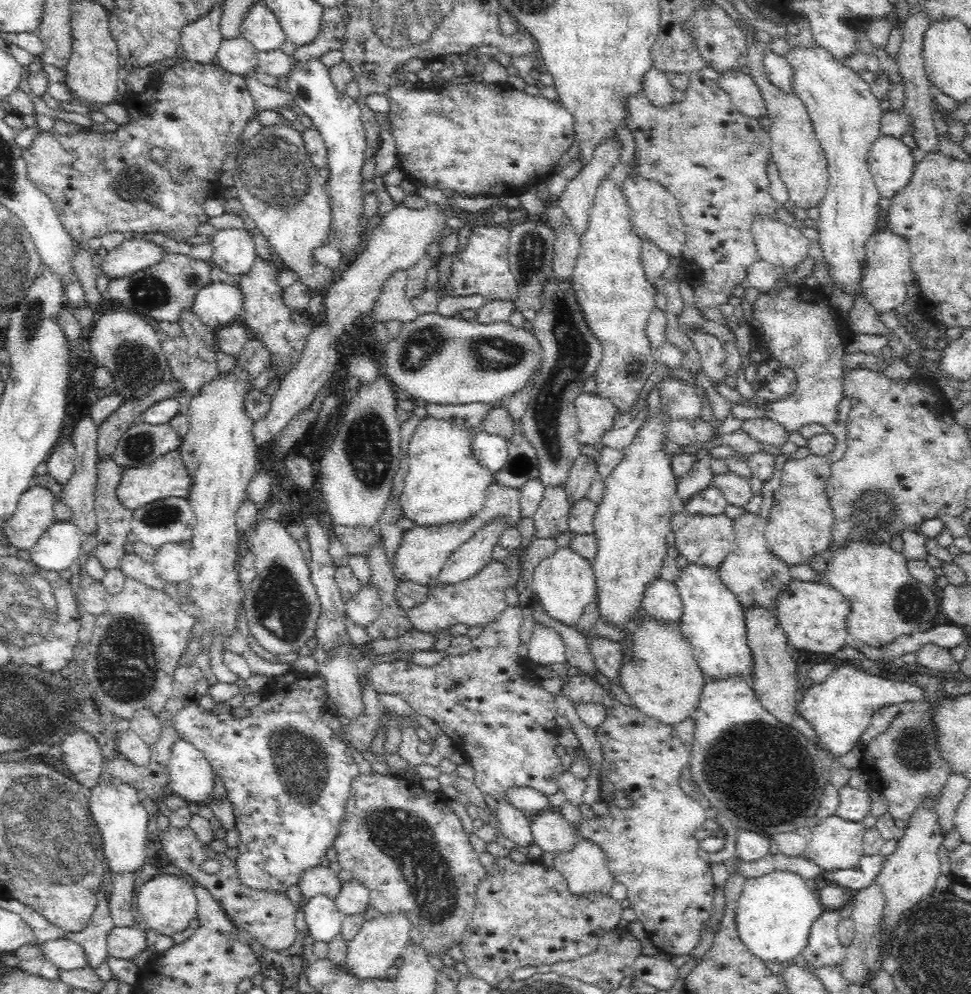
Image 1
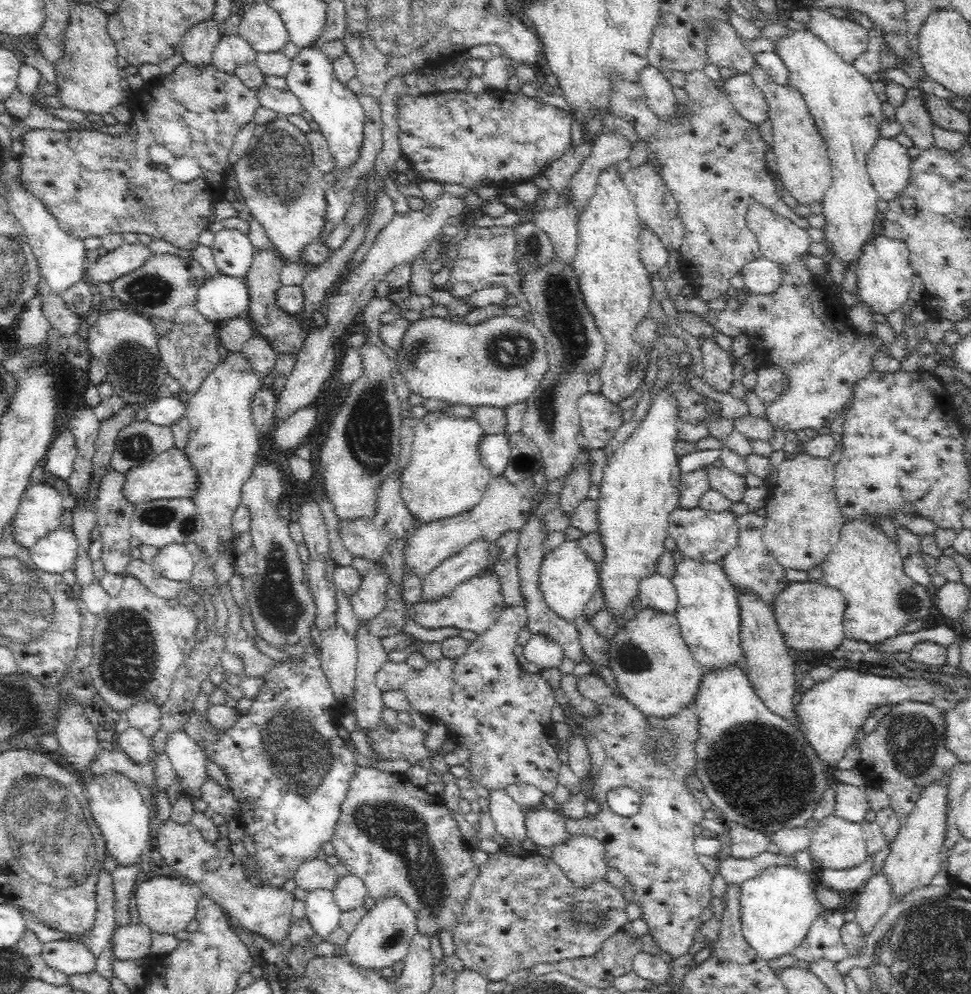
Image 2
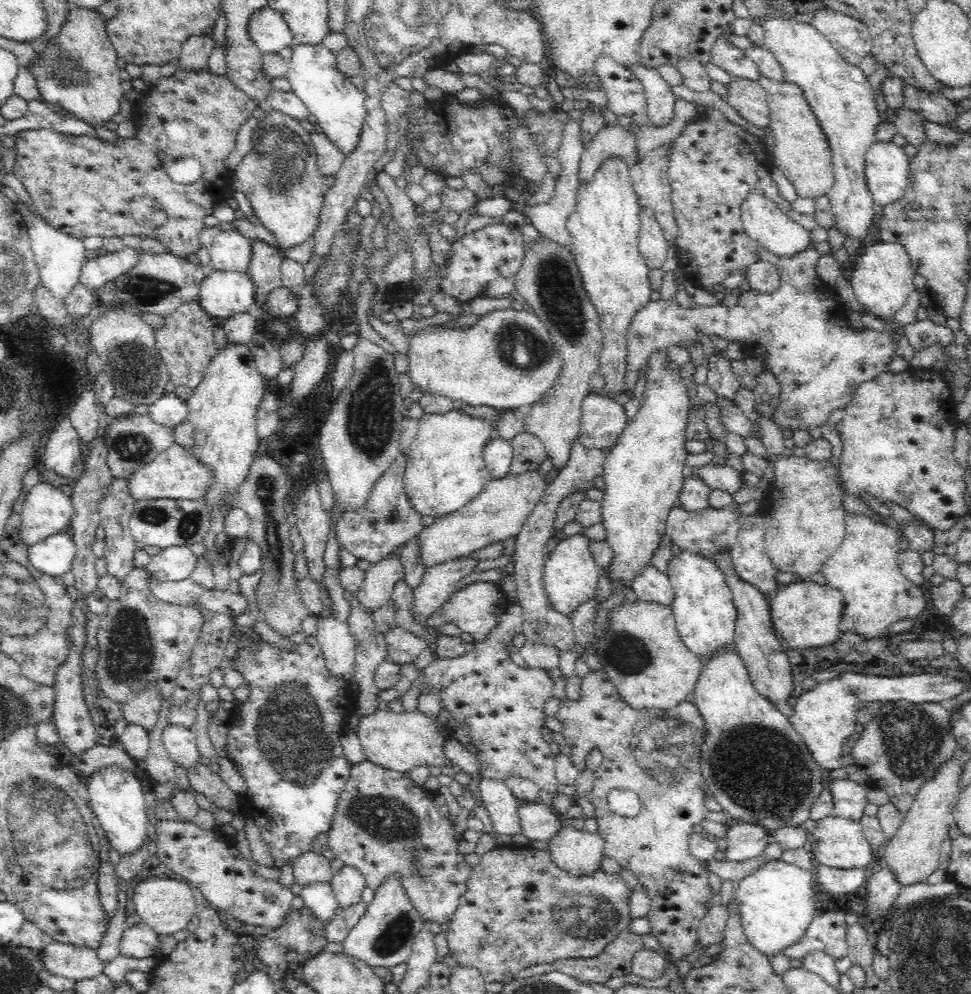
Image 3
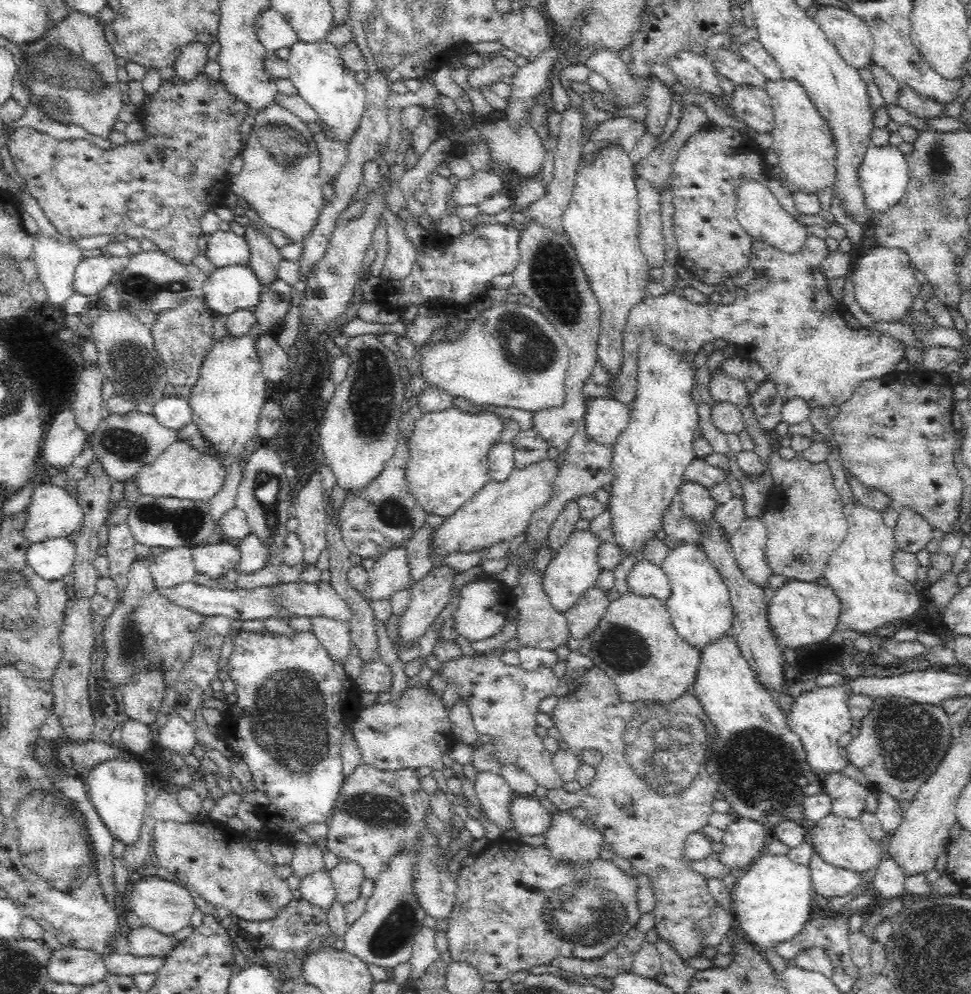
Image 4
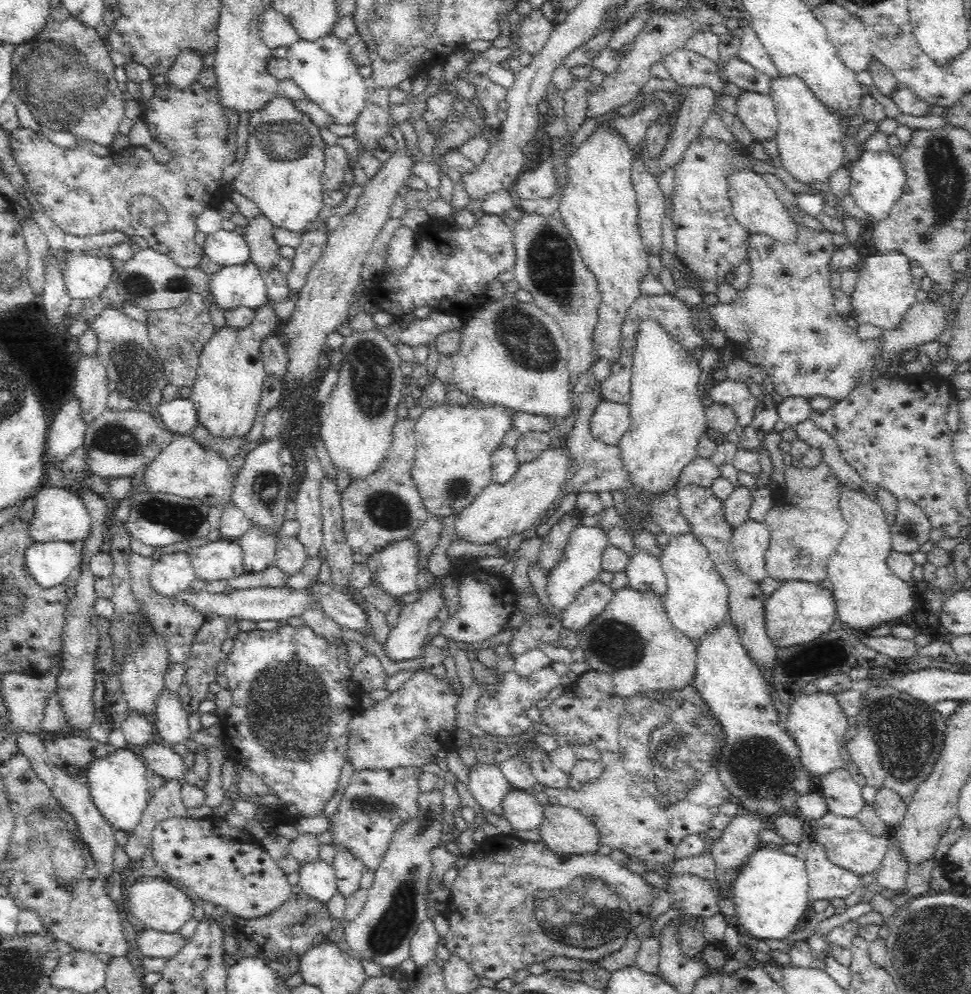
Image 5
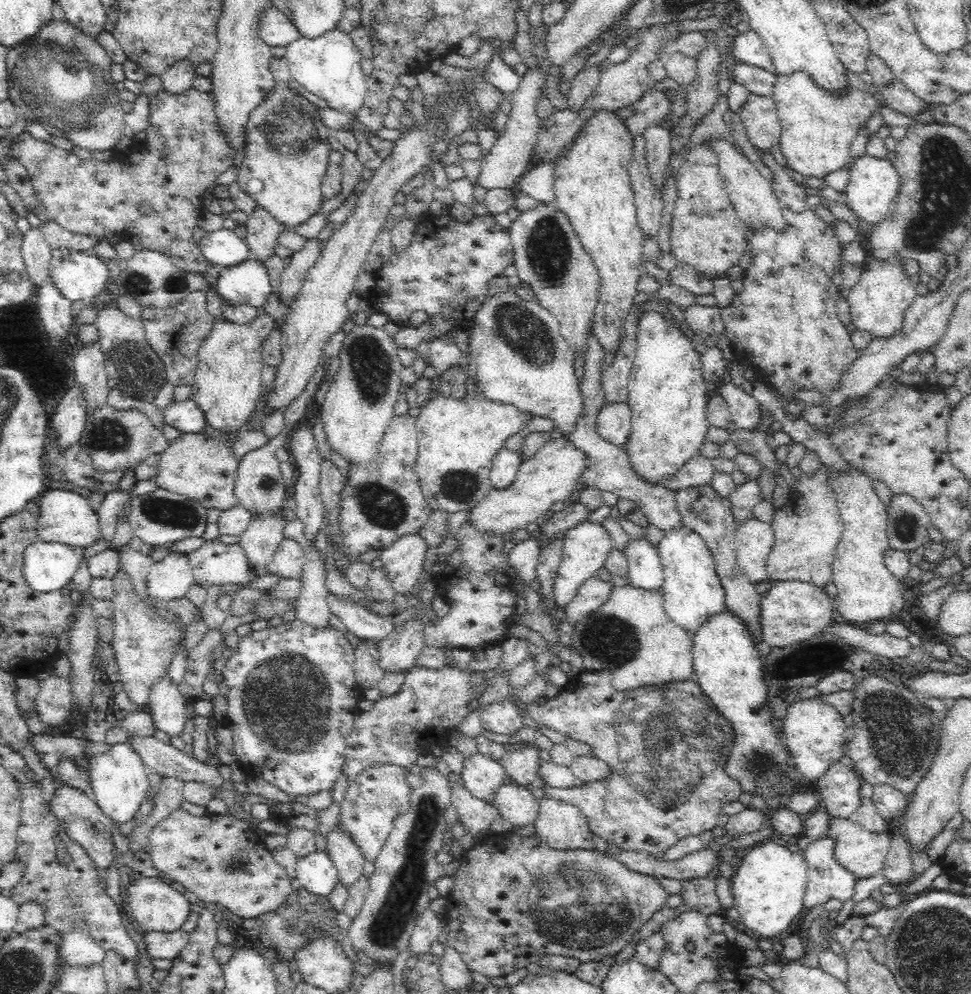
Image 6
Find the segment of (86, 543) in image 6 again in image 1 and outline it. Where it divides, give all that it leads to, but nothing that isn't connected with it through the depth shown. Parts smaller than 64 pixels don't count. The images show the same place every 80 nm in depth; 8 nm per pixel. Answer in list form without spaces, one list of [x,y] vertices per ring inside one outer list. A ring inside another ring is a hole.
[[[31,483],[19,498],[14,516],[3,525],[3,534],[14,547],[29,551],[57,521],[54,493]]]

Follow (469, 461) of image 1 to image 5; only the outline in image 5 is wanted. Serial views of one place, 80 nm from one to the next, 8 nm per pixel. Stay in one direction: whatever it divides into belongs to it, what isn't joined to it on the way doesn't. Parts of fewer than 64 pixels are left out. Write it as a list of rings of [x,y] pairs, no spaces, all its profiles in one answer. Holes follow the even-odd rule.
[[[448,402],[424,409],[415,425],[416,457],[412,479],[424,506],[434,516],[458,515],[492,482],[492,456],[514,426],[516,410],[504,406],[460,406]]]

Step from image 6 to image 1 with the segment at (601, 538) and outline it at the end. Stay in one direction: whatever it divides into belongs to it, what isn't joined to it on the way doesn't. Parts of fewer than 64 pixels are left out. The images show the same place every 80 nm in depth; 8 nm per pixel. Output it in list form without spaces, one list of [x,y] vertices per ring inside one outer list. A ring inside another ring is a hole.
[[[570,546],[557,548],[533,568],[531,588],[550,616],[564,624],[575,626],[584,607],[596,598],[596,577],[592,562],[580,556]]]

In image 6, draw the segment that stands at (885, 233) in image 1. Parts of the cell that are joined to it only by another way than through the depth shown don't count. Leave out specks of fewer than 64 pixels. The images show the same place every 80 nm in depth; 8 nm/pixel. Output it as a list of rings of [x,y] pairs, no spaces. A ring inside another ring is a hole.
[[[900,258],[888,260],[868,259],[859,281],[845,293],[852,323],[851,331],[868,332],[873,338],[890,338],[900,334],[905,310],[916,298],[916,286],[912,285],[900,263]]]

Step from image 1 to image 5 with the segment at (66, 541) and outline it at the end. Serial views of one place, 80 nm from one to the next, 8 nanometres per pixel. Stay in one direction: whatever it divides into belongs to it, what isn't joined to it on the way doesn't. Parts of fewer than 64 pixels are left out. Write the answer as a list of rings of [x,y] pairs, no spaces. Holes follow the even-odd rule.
[[[35,542],[34,544],[32,544],[32,546],[29,546],[25,550],[25,565],[28,574],[33,579],[33,582],[35,582],[37,586],[41,588],[41,590],[48,591],[52,588],[56,588],[56,586],[60,586],[60,584],[63,584],[64,580],[66,580],[68,576],[76,575],[76,570],[81,567],[81,563],[82,554],[76,553],[76,550],[74,550],[73,543],[70,542]]]

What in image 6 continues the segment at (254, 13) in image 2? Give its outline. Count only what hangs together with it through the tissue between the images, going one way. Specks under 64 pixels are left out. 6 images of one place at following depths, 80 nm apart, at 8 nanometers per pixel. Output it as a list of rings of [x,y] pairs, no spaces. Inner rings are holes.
[[[274,5],[259,14],[259,36],[270,47],[286,47],[300,38],[296,25]]]

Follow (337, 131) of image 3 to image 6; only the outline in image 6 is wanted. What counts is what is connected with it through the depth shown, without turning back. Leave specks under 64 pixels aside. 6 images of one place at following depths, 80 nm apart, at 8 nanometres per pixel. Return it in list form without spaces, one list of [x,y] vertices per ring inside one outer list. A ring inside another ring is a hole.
[[[334,27],[314,40],[300,36],[286,46],[287,65],[291,78],[300,86],[326,100],[326,104],[336,111],[354,114],[362,106],[367,93],[367,76],[362,71],[362,61],[351,34]]]

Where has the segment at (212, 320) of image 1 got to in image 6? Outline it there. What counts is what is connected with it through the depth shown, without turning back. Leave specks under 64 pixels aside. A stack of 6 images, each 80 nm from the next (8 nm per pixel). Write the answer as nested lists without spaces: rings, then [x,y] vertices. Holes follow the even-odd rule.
[[[256,259],[226,267],[214,287],[223,302],[233,305],[249,304],[259,310],[262,310],[272,293],[266,267]]]

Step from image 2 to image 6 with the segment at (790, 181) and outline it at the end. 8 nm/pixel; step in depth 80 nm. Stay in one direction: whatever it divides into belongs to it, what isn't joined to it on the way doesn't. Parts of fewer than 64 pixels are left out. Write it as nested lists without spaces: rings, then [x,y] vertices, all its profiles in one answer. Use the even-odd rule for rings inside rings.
[[[807,72],[777,75],[773,101],[781,124],[780,150],[792,170],[806,177],[824,178],[850,159],[850,146],[880,104],[864,90],[846,85],[840,92],[816,84]]]

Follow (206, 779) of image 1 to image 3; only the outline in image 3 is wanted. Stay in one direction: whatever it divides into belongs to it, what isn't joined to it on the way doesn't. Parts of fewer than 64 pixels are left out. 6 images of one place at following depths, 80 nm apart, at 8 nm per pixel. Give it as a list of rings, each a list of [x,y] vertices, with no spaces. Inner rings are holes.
[[[168,723],[163,730],[161,739],[170,758],[185,770],[188,770],[190,765],[203,761],[196,748],[196,736],[189,727]]]

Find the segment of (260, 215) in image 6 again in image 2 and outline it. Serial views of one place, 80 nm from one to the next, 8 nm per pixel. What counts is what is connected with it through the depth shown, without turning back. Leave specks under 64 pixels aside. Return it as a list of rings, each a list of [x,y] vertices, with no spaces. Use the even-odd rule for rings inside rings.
[[[262,248],[260,250],[254,249],[252,264],[244,276],[244,280],[248,285],[248,293],[250,293],[247,314],[249,314],[252,324],[255,326],[256,334],[266,337],[276,354],[298,352],[310,332],[298,321],[297,316],[288,315],[276,308],[275,294],[278,288],[282,286],[279,274],[285,261],[273,248],[268,250],[262,250]]]

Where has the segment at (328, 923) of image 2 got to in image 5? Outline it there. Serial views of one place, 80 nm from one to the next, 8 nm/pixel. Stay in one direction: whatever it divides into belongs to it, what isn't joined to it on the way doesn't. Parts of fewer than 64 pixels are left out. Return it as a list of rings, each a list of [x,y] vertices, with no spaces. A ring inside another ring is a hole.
[[[324,860],[302,864],[298,868],[298,874],[302,891],[318,902],[327,903],[337,892],[337,879],[333,866]]]

